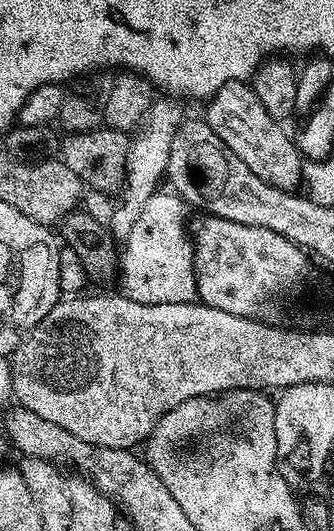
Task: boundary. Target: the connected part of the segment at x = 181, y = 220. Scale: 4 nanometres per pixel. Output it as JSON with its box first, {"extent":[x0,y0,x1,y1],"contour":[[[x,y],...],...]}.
{"extent":[119,192,198,304],"contour":[[[158,192],[150,196],[147,204],[141,206],[139,212],[139,220],[135,220],[135,228],[131,228],[131,232],[123,240],[123,249],[119,254],[119,286],[120,293],[124,294],[126,298],[135,300],[139,304],[179,304],[180,302],[195,302],[198,301],[197,296],[197,281],[195,280],[195,268],[193,267],[193,239],[190,231],[187,229],[187,222],[185,226],[185,210],[187,211],[187,204],[178,194],[172,192]]]}

